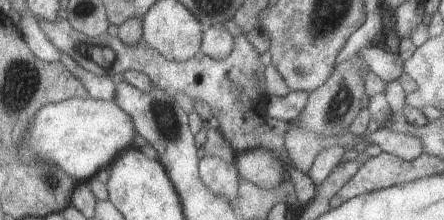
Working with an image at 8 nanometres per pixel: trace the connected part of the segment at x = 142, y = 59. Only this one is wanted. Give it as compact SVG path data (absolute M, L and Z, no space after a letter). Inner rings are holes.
M40 20L40 28L46 34L46 38L56 46L60 52L68 52L80 66L86 70L98 74L98 76L110 76L110 78L122 78L128 70L144 72L152 84L160 90L166 90L170 94L182 92L190 100L202 100L212 110L212 116L218 120L218 132L224 136L224 140L232 146L234 152L240 150L268 150L274 154L276 160L284 166L288 158L288 150L284 146L284 136L292 128L292 122L282 122L268 118L266 114L266 86L264 86L264 68L260 62L260 54L254 50L254 46L244 38L234 38L234 48L224 60L212 60L204 54L196 54L188 62L170 62L162 54L158 54L154 48L148 48L144 44L128 46L118 36L102 34L98 38L86 36L84 32L76 30L70 20L58 20L56 24L50 20ZM108 46L116 52L114 64L106 64L102 58L102 48Z

